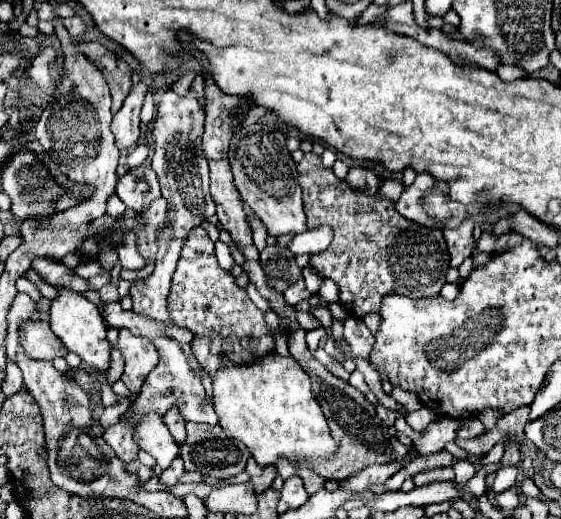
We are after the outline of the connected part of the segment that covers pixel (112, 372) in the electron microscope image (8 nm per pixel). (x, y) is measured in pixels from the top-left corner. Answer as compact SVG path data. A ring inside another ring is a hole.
M115 346L111 350L111 362L109 362L109 370L107 370L107 384L113 386L119 378L121 378L121 372L123 372L123 358L119 356L119 348Z

